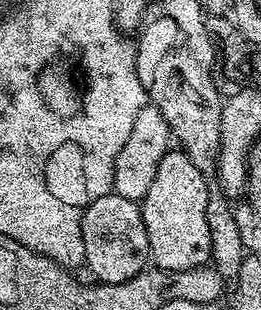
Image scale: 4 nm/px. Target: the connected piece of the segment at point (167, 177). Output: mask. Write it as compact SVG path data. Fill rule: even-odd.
M183 150L167 151L156 169L156 177L152 177L152 185L148 193L140 200L153 266L163 269L185 269L201 267L211 262L208 224L205 217L207 202L208 192L200 171L196 169Z

